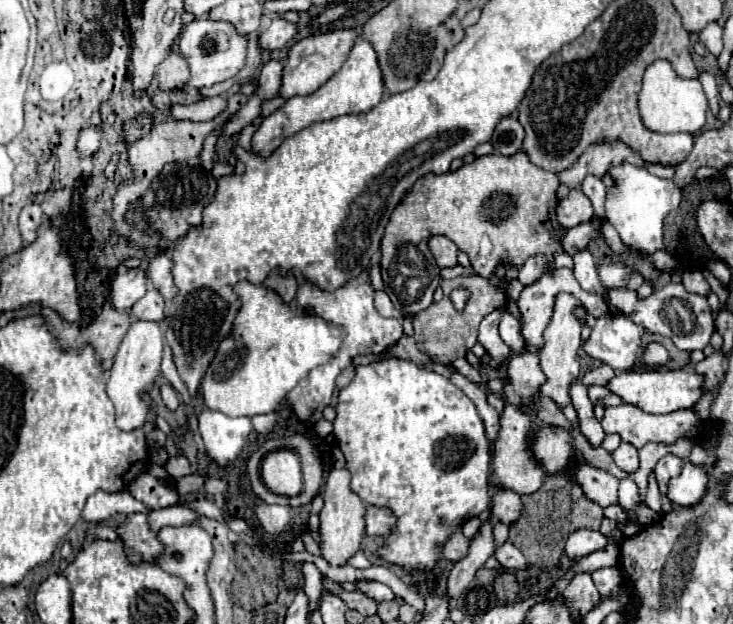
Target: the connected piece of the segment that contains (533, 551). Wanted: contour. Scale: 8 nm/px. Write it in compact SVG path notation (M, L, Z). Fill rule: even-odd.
M570 466L562 474L546 474L544 484L540 486L538 492L522 496L522 518L510 524L508 540L526 556L528 562L540 568L556 568L568 536L580 528L598 530L604 518L602 506L584 496L582 486L578 486L578 482L572 480L574 474L576 474L574 466Z

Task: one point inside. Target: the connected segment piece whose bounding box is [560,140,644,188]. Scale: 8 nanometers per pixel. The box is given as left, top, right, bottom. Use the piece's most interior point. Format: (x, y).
(598, 158)

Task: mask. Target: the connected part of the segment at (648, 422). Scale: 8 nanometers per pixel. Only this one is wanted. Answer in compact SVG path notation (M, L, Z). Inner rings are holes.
M620 404L614 408L606 408L606 414L602 418L602 428L606 434L620 434L624 442L630 442L636 448L642 448L648 442L662 442L662 444L674 444L678 442L678 438L698 438L700 430L702 430L702 420L698 418L698 414L694 410L676 410L672 414L664 414L664 416L656 416L656 414L648 414L642 412L638 406L634 404Z

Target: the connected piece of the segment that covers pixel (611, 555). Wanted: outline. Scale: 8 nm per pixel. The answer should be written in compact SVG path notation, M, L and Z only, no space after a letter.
M608 538L608 544L602 550L580 558L576 566L568 574L564 574L564 578L572 580L576 572L594 572L598 568L614 568L618 566L618 556L620 556L620 544L614 538Z

